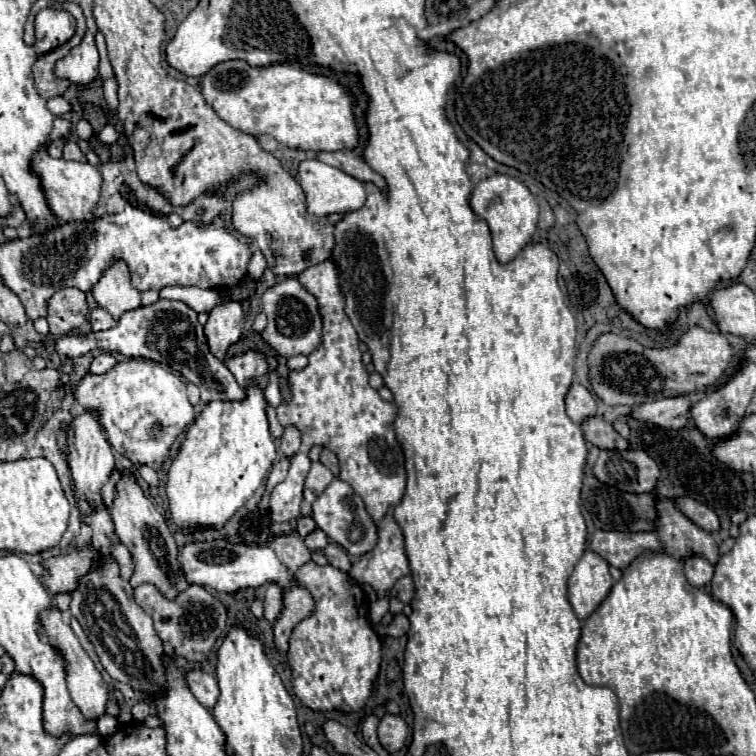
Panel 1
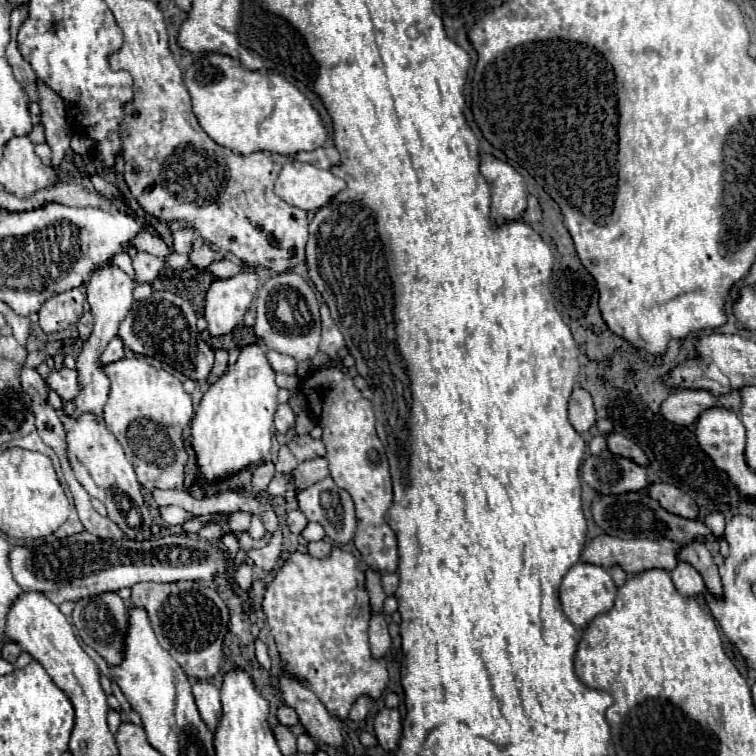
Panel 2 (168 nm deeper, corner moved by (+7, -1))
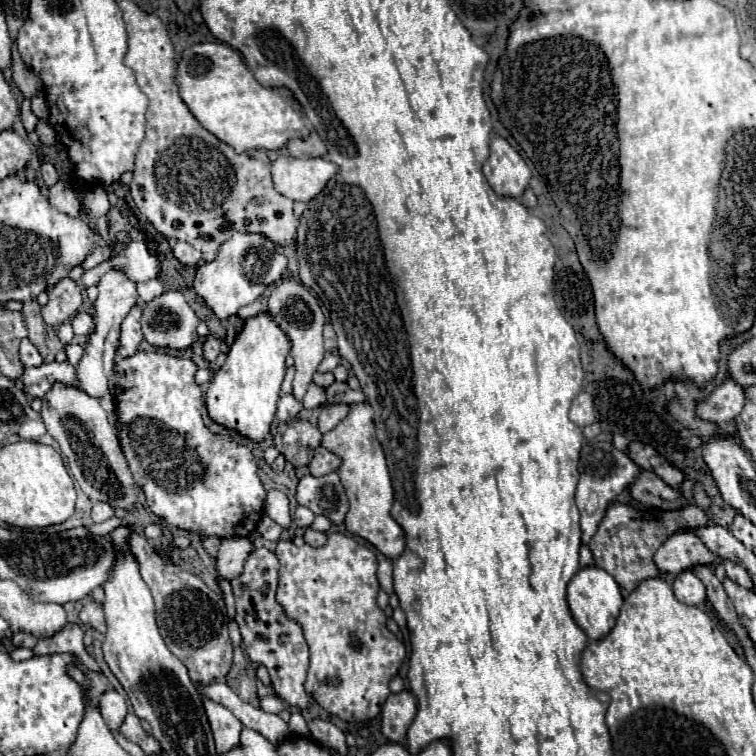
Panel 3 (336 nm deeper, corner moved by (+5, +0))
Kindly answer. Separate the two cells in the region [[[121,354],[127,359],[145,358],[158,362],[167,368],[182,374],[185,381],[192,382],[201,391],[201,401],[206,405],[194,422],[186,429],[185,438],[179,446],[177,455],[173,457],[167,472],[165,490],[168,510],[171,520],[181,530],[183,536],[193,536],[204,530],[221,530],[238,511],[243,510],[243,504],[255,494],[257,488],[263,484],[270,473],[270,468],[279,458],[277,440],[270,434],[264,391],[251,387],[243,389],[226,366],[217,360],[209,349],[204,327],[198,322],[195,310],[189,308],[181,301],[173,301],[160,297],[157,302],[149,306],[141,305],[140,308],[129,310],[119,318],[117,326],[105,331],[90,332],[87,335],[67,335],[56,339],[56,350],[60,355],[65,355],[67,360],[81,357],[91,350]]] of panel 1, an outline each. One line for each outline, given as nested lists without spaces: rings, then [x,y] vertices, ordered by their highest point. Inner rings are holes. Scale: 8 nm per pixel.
[[[160,297],[157,302],[149,306],[141,305],[140,308],[129,310],[123,313],[119,318],[117,326],[105,331],[90,332],[87,335],[67,335],[56,339],[56,350],[60,355],[65,355],[67,360],[81,357],[91,350],[98,349],[100,352],[107,352],[110,354],[121,354],[127,359],[130,358],[145,358],[158,362],[167,368],[173,369],[182,374],[185,381],[192,382],[199,387],[201,391],[201,401],[207,405],[213,401],[223,402],[241,402],[247,398],[247,391],[239,386],[235,377],[226,366],[226,363],[221,363],[217,360],[209,349],[207,338],[204,334],[204,327],[198,322],[198,315],[195,310],[189,308],[181,301],[173,301]]]
[[[257,387],[246,391],[247,398],[241,402],[209,402],[186,429],[179,451],[170,463],[165,484],[168,510],[183,536],[193,536],[204,530],[221,530],[228,520],[243,510],[241,506],[255,494],[255,490],[259,486],[259,490],[263,488],[270,468],[280,456],[278,442],[270,434],[264,391]]]

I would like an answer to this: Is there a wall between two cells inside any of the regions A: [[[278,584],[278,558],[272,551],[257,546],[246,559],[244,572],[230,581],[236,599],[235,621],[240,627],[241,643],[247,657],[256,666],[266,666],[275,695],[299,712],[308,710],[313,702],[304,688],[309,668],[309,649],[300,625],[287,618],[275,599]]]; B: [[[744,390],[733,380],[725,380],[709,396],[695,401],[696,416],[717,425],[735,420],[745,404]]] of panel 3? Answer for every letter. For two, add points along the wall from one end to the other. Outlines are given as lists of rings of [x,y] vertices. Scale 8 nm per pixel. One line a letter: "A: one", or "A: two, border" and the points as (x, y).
A: one
B: one

